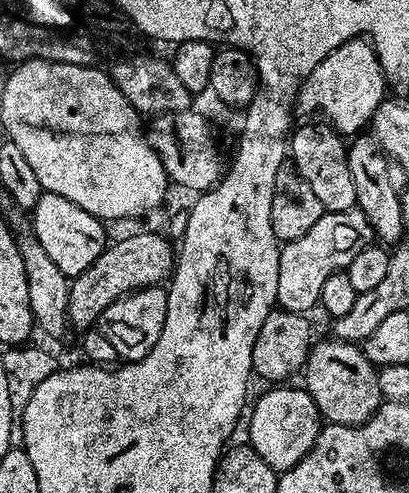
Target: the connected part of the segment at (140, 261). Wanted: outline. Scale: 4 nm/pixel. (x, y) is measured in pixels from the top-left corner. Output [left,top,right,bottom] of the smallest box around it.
[69,232,177,330]

